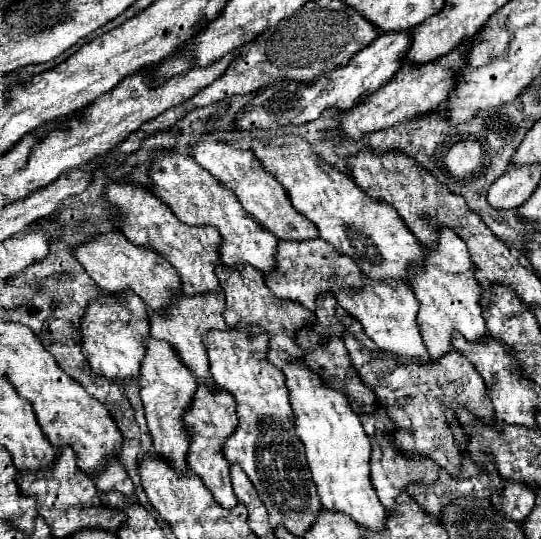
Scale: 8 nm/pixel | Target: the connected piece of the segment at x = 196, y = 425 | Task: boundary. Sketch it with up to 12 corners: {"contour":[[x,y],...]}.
{"contour":[[199,387],[185,413],[189,469],[227,509],[237,505],[223,445],[235,399]]}

